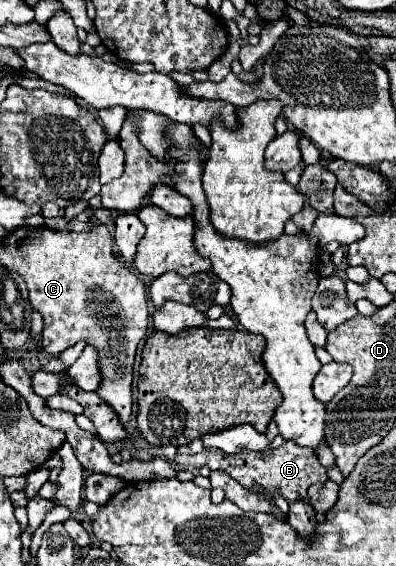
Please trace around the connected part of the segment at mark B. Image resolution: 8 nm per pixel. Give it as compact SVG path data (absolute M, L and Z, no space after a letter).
M289 440L283 442L279 448L271 448L271 450L265 450L265 452L241 450L239 454L225 454L217 448L205 448L197 456L193 456L193 466L199 468L203 464L207 464L211 470L229 472L247 490L255 488L261 494L269 494L269 496L273 496L273 492L279 490L281 496L289 504L293 504L297 500L309 502L307 488L315 482L325 482L327 480L327 470L319 464L317 454L313 454L311 450L305 450L305 448L301 448L301 446L297 446L295 442L289 442Z

